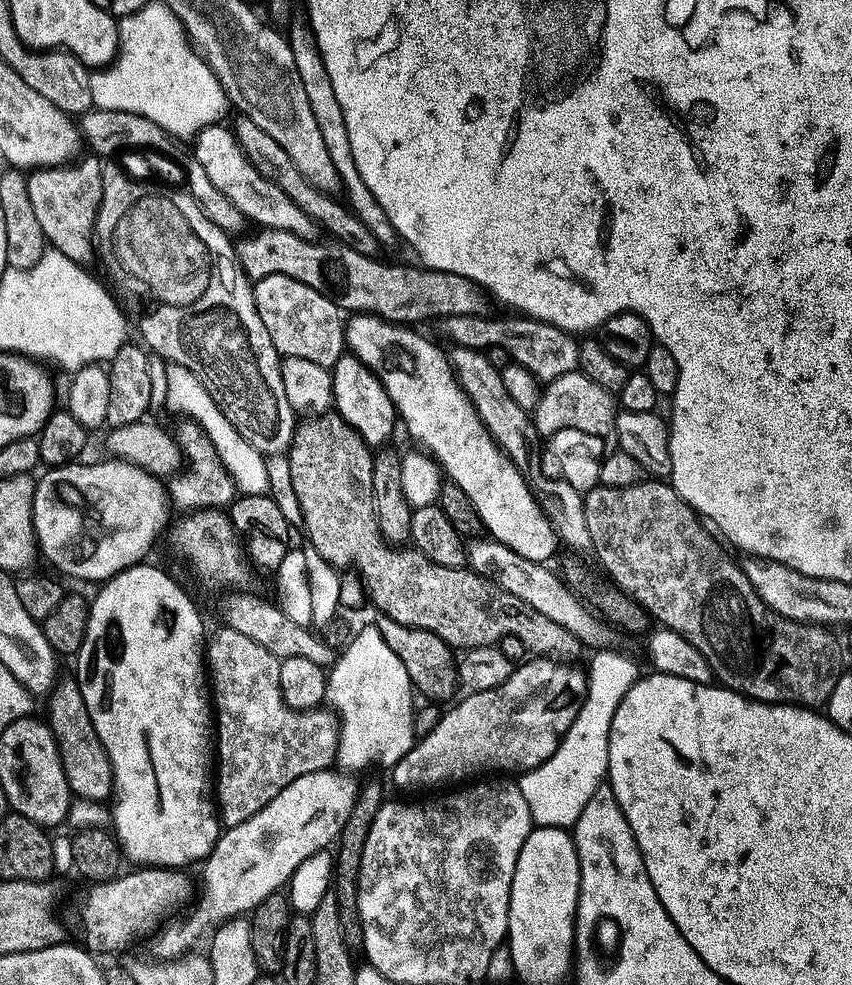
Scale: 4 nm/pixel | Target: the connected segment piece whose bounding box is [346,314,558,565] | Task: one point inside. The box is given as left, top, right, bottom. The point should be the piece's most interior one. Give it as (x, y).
(421, 381)

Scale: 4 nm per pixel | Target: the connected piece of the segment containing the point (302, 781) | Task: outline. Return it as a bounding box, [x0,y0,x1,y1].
[155,769,362,961]

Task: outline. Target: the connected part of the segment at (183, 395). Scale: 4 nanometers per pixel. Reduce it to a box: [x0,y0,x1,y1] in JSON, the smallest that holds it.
[168,364,271,496]

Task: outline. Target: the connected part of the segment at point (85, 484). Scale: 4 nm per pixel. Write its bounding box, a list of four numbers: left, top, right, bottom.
[34,458,170,585]

